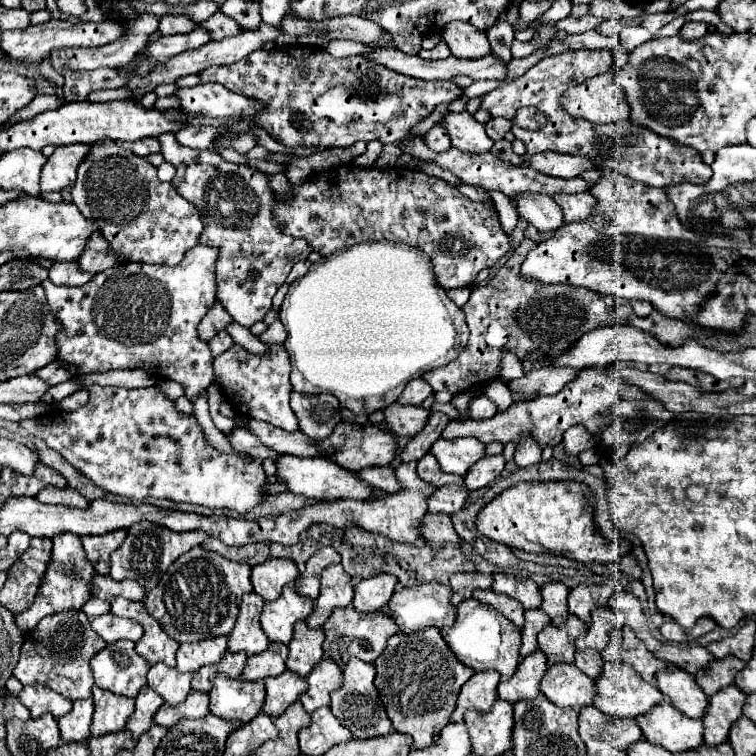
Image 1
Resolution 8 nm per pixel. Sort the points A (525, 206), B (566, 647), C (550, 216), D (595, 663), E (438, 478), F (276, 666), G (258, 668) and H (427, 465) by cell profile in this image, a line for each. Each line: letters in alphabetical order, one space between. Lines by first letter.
A C
B
D
E H
F G

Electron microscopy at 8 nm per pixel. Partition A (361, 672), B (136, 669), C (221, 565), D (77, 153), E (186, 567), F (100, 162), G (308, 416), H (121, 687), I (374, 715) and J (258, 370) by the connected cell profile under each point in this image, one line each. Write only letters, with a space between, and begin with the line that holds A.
A I
B H
C E
D
F
G
J

